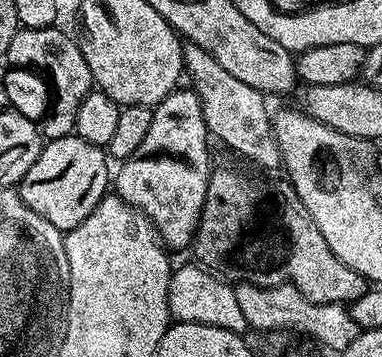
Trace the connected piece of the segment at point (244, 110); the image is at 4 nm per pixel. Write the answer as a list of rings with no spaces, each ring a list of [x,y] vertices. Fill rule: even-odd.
[[[187,42],[184,45],[183,68],[186,77],[191,77],[192,83],[190,82],[190,85],[193,87],[195,95],[201,100],[201,112],[205,116],[208,135],[214,141],[216,138],[217,141],[224,142],[233,153],[240,154],[241,157],[248,158],[249,161],[256,162],[257,165],[264,166],[267,170],[276,169],[278,171],[281,166],[281,159],[275,133],[271,127],[273,114],[270,109],[267,111],[268,99],[263,91],[257,88],[249,88],[249,84],[237,80],[237,76],[225,72],[225,68],[221,68],[221,64],[217,64],[217,60],[213,60],[213,56],[205,48],[198,46],[196,42]]]

